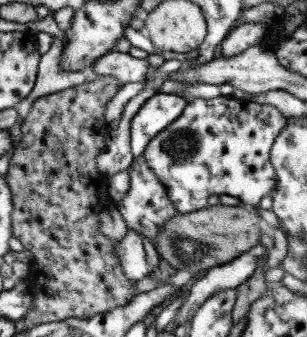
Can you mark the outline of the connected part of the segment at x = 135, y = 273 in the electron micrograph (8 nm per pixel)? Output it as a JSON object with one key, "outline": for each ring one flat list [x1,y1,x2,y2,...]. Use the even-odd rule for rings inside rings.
{"outline":[[128,228,126,236,117,244,117,255,121,260,123,272,131,281,141,280,151,272,146,260,146,252,142,238,131,228]]}

